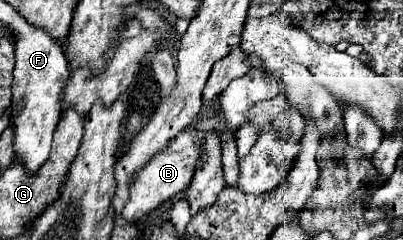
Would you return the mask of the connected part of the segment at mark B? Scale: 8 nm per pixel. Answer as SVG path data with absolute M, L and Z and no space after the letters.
M193 127L181 131L177 137L173 137L169 141L169 145L163 149L163 153L157 153L155 157L149 159L149 163L145 167L141 167L129 181L129 201L125 203L121 217L125 221L137 221L139 217L147 215L149 211L153 211L157 205L161 205L163 201L179 195L181 191L185 191L191 183L191 177L195 173L195 165L201 157L201 149L197 145L197 131Z

